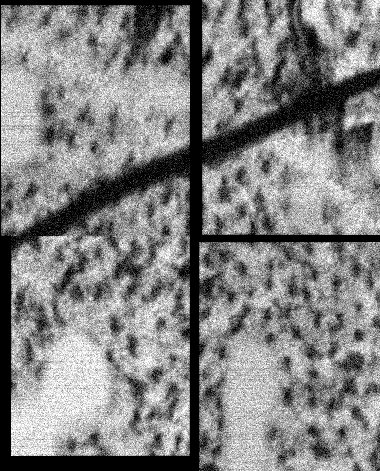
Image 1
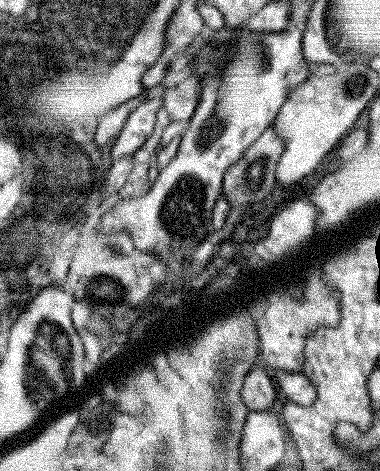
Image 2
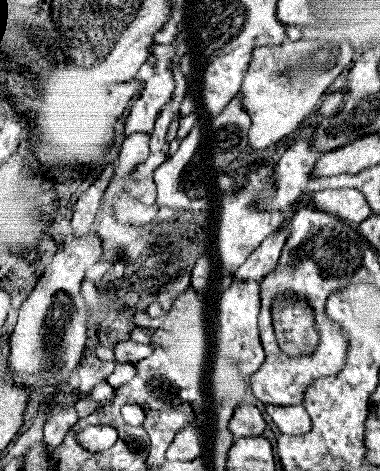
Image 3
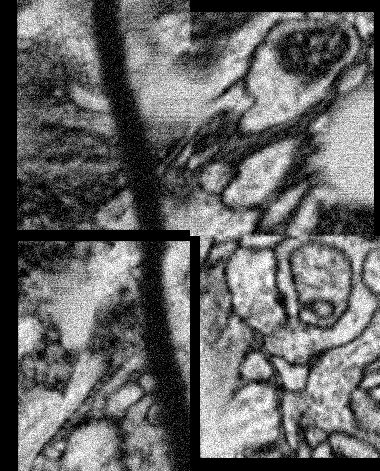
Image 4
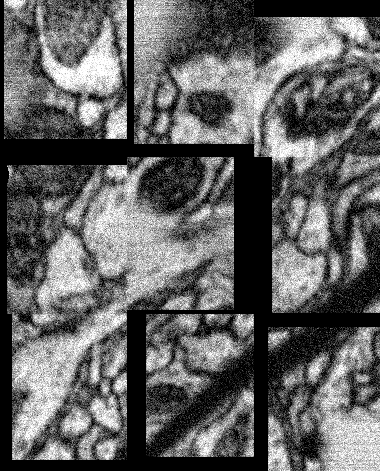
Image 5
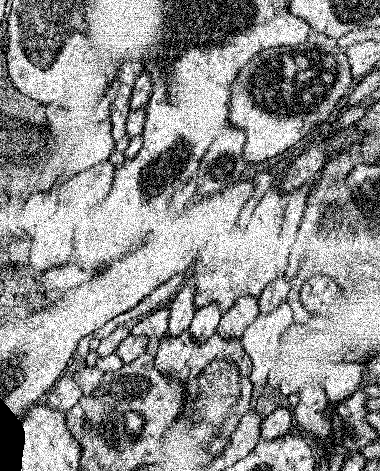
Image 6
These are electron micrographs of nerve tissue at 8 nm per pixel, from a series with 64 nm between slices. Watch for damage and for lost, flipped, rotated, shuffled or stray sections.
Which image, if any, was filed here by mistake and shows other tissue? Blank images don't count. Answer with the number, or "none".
1

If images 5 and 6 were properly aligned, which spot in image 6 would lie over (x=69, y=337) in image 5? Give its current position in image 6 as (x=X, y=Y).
(x=57, y=329)

